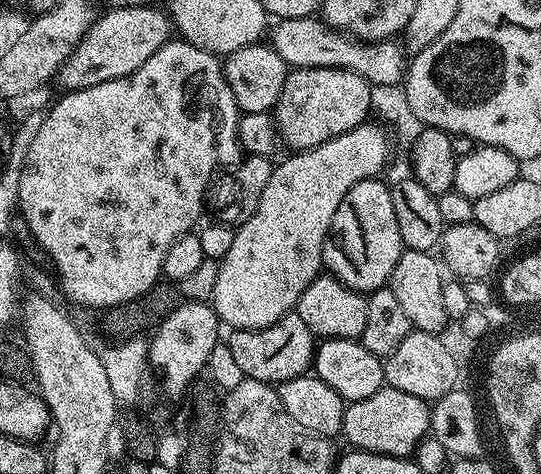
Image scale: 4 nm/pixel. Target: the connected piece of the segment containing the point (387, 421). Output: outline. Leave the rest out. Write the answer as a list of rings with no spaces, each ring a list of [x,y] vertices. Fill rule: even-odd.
[[[386,386],[371,394],[371,398],[354,400],[346,407],[341,432],[353,443],[350,445],[354,449],[409,458],[416,453],[418,444],[430,435],[430,411],[430,405],[415,398],[415,394],[403,394],[403,390]]]

